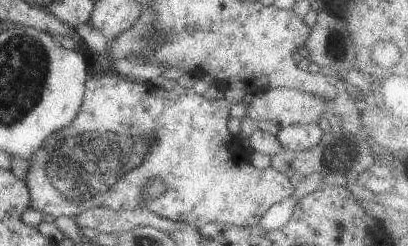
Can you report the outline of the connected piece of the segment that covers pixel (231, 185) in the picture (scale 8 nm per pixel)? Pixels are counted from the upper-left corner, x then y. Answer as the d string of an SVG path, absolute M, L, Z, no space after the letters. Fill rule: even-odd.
M104 70L93 79L85 81L83 102L81 108L75 116L75 120L65 126L59 128L57 132L51 134L45 144L35 150L35 154L31 156L30 168L28 170L25 184L30 192L30 206L43 214L49 214L59 218L59 216L69 216L69 218L77 218L79 214L91 210L91 208L105 207L113 210L133 210L135 208L146 207L151 212L158 214L161 218L172 221L185 221L191 223L198 229L207 223L221 223L227 226L257 226L263 215L277 202L285 200L293 195L294 187L291 180L283 172L275 170L273 167L258 169L249 164L249 156L254 152L251 148L250 138L242 138L231 134L227 128L229 122L230 103L225 99L204 98L192 88L176 86L173 90L163 90L163 88L155 87L150 83L132 82L126 77L118 75L114 70ZM161 178L165 182L165 194L151 198L151 202L145 202L141 190L145 184L149 184L151 180Z

